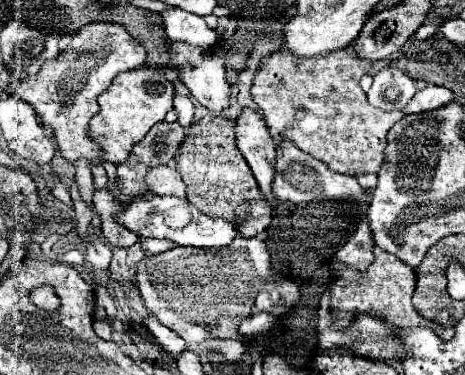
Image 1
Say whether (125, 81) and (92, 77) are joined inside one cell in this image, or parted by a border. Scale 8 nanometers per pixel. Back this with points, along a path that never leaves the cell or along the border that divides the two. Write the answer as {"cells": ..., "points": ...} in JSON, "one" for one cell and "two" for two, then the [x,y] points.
{"cells":"two","points":[[103,159],[102,151],[99,151],[99,144],[87,135],[90,120],[99,112],[98,96],[108,89],[112,80],[120,72],[144,66]]}

